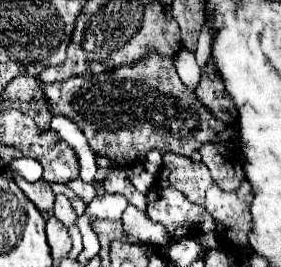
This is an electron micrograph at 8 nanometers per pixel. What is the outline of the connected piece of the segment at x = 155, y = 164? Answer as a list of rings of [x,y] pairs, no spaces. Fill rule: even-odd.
[[[151,150],[143,161],[143,167],[156,176],[162,168],[162,153],[158,150]]]

